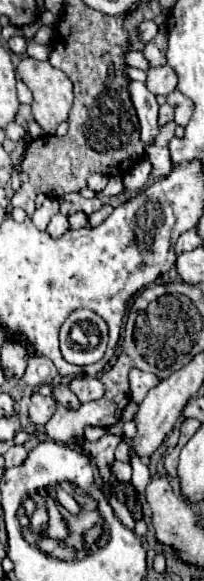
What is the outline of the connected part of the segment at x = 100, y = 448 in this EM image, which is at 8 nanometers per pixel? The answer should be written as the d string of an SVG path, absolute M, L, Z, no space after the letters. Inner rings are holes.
M106 433L102 439L98 439L96 443L90 443L86 441L84 445L84 451L90 455L92 463L100 469L102 477L108 481L110 479L110 469L108 465L114 461L114 449L116 445L120 443L120 435L112 435L112 433Z

